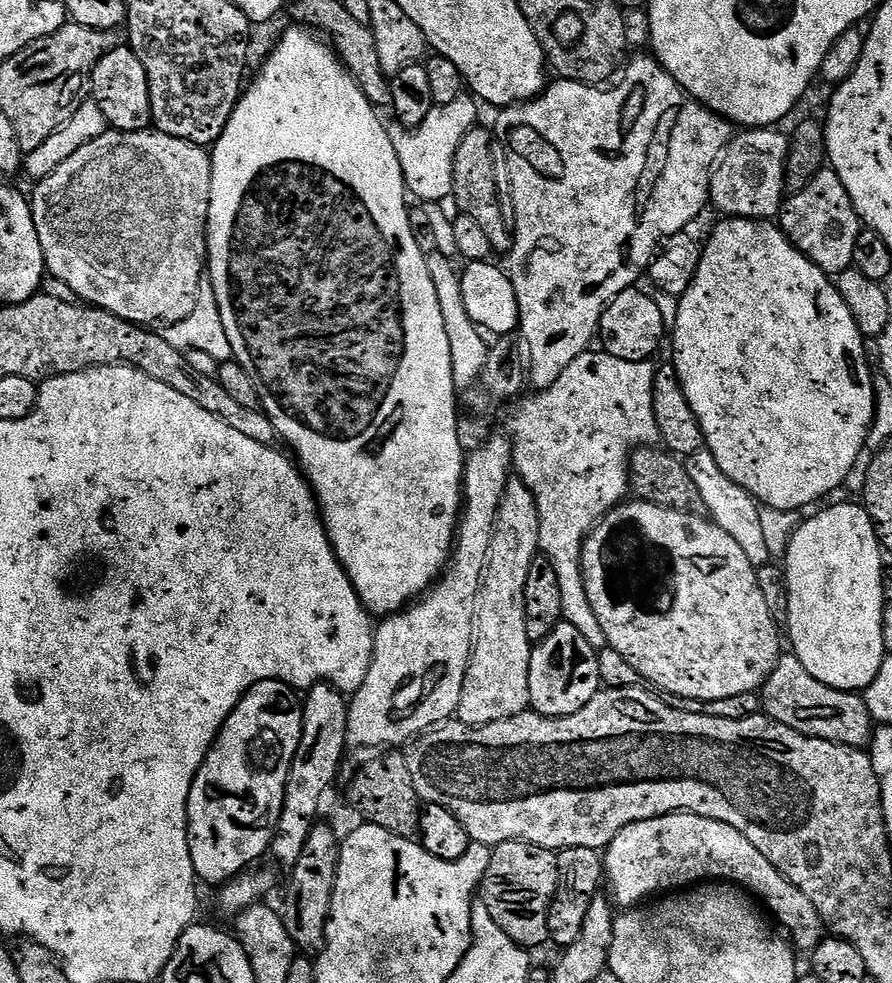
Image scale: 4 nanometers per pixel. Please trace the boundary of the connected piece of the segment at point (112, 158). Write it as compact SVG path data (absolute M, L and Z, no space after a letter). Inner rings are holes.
M110 130L102 134L102 138L94 138L94 142L86 142L78 154L66 158L54 174L39 181L30 192L32 217L38 230L38 242L42 242L44 267L48 276L58 278L74 290L77 301L93 308L101 308L118 318L128 320L131 324L141 326L163 326L182 322L182 318L190 318L194 314L194 306L198 302L200 283L206 279L208 262L208 215L210 214L210 190L212 189L212 158L207 147L191 144L182 138L167 136L155 130L146 132L117 132Z

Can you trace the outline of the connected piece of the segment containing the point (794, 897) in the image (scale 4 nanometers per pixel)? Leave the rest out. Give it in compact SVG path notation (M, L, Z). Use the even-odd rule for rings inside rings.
M671 812L669 816L626 826L602 855L606 888L617 909L635 908L649 898L687 890L701 882L731 882L755 897L766 912L768 907L767 915L785 928L783 931L801 953L811 953L825 935L826 929L809 899L726 822L714 822L689 812Z

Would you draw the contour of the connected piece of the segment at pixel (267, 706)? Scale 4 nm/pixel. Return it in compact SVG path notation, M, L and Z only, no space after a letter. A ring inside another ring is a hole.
M267 680L266 682L258 682L252 687L238 702L238 706L234 706L230 718L226 718L222 730L216 736L216 741L212 743L212 749L206 754L206 758L194 778L194 786L190 786L190 802L188 803L188 845L190 846L190 858L194 862L197 881L204 883L205 880L208 884L223 886L227 884L229 880L237 879L245 870L251 869L253 867L252 863L254 863L263 852L265 855L265 853L271 849L272 835L276 833L278 818L282 814L282 802L286 794L286 782L290 774L290 766L294 762L294 754L298 754L298 742L302 738L303 713L301 697L297 695L290 685L282 683L281 680Z

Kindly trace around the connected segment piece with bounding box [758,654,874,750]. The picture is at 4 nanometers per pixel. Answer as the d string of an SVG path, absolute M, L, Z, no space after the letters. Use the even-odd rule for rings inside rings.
M795 654L781 655L758 695L763 715L774 722L782 722L782 726L790 726L790 730L798 730L798 734L861 750L871 745L874 721L863 695L843 692L826 686L826 682L818 682Z

